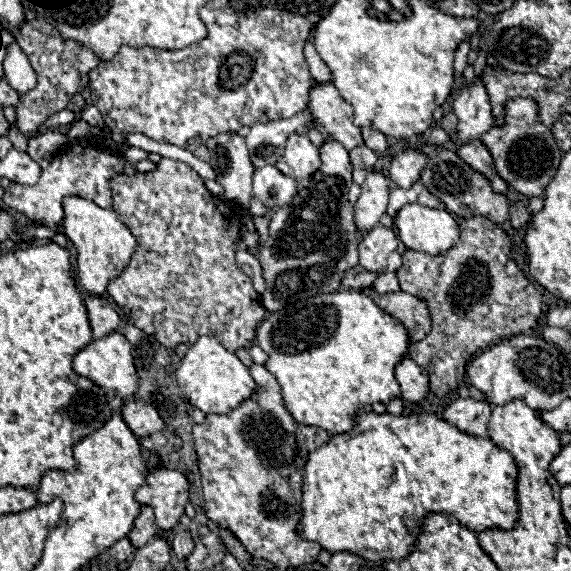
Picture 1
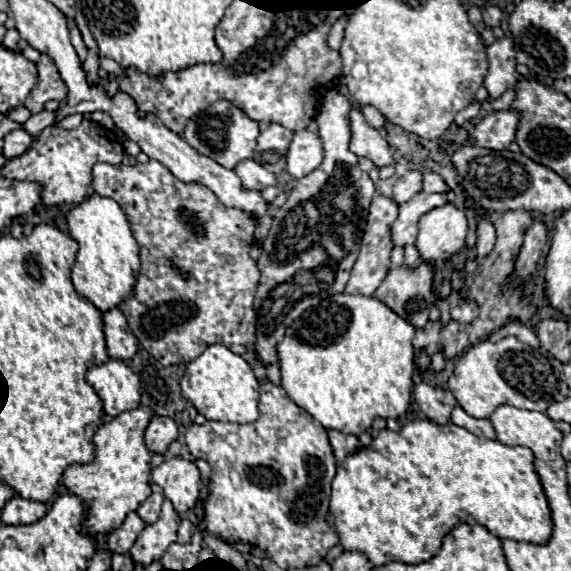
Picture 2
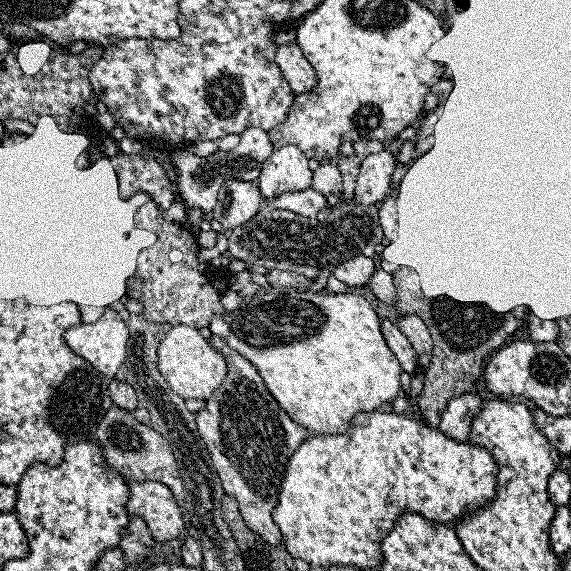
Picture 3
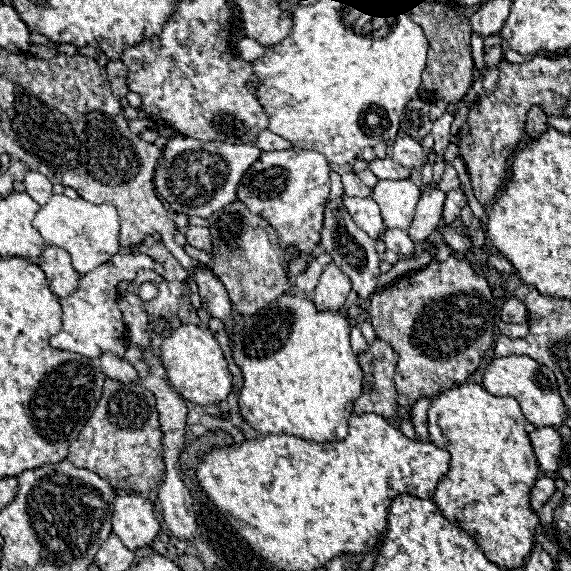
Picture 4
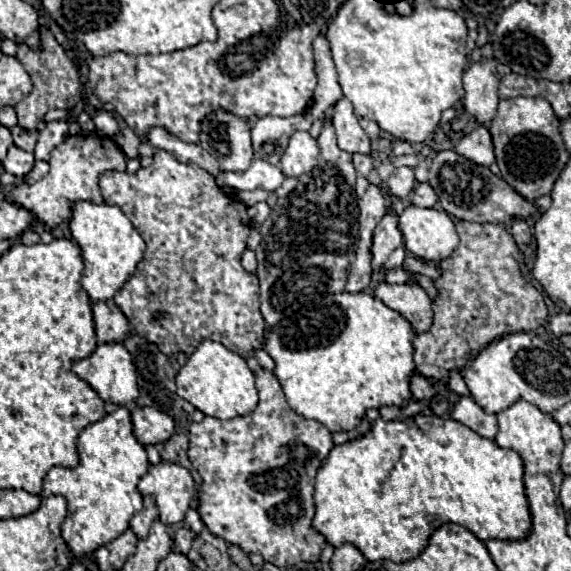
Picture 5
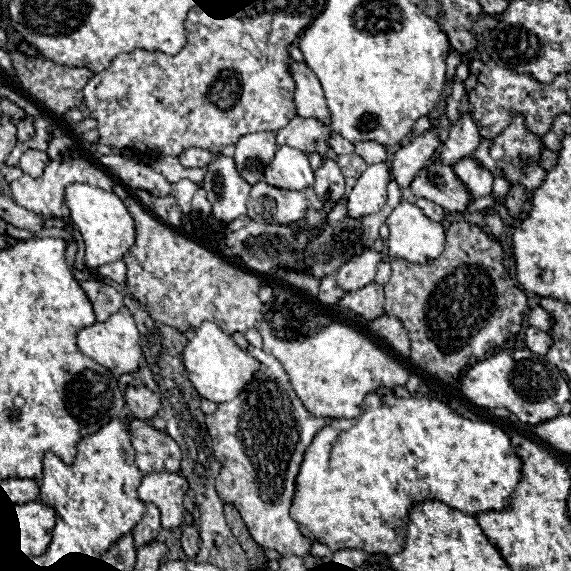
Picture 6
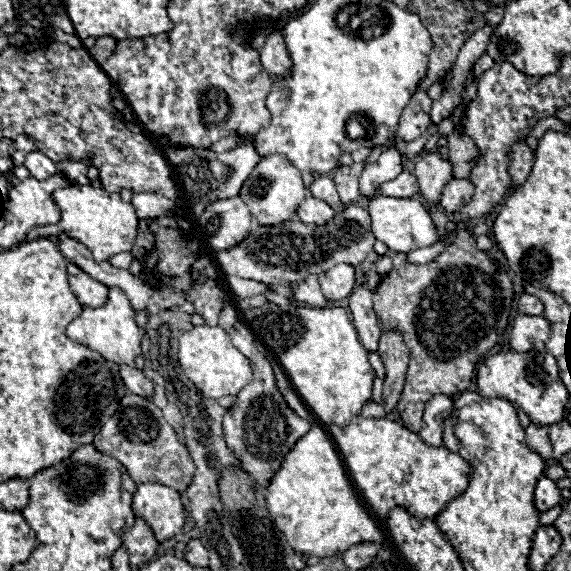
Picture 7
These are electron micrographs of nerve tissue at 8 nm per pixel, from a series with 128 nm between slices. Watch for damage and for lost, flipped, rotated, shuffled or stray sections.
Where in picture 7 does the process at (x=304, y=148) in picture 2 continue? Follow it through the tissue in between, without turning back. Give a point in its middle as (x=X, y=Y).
(x=274, y=191)

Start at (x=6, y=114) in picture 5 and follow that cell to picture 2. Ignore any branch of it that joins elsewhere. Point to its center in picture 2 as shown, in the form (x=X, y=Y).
(x=19, y=113)

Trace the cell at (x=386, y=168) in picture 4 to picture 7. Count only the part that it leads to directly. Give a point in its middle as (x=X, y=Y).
(x=405, y=185)

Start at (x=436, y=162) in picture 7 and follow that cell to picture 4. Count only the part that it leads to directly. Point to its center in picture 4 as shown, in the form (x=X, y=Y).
(x=429, y=212)

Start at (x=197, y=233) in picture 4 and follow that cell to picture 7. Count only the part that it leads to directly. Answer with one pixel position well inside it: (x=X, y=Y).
(x=288, y=253)

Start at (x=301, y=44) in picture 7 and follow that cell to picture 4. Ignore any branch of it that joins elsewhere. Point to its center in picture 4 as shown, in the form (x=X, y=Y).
(x=318, y=83)

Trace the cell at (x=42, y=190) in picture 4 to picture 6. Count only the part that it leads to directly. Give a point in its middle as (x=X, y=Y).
(x=33, y=163)

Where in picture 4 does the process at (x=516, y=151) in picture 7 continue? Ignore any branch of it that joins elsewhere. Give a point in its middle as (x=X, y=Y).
(x=537, y=122)

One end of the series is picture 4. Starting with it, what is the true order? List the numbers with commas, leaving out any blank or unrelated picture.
4, 7, 3, 6, 1, 5, 2

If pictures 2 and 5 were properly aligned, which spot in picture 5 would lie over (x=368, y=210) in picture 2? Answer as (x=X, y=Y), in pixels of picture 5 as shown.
(x=359, y=211)

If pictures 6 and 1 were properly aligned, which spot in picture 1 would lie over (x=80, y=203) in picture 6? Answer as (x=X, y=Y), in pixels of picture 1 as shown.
(x=72, y=213)

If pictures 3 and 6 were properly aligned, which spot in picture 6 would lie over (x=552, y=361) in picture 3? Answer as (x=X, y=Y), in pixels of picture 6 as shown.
(x=539, y=370)

